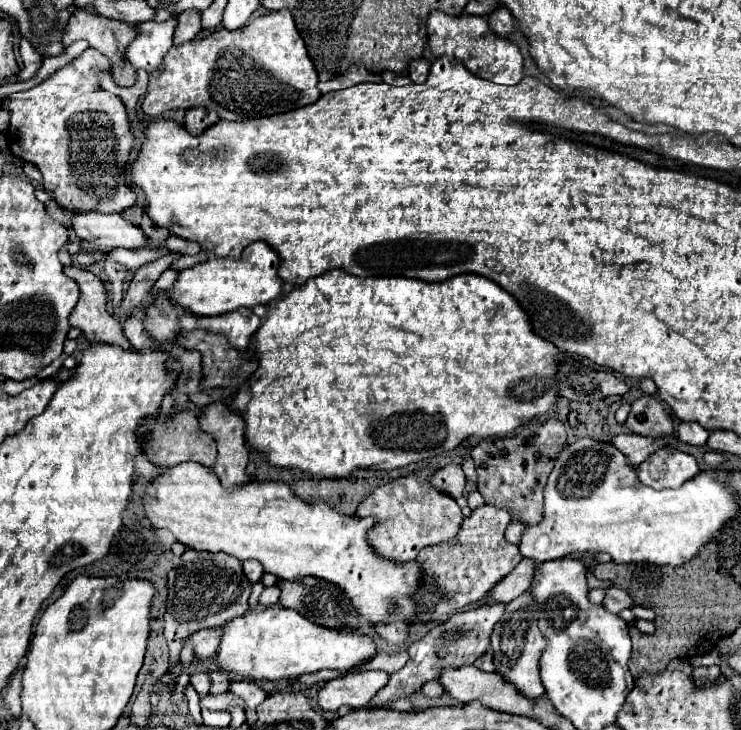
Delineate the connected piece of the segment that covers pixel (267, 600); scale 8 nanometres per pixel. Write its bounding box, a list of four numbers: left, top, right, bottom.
[260,586,280,606]

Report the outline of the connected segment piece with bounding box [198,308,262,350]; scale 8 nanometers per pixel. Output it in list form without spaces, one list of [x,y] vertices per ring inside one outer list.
[[[240,308],[240,310],[214,316],[214,318],[206,318],[206,316],[198,318],[198,326],[212,328],[212,332],[224,332],[230,344],[242,350],[252,348],[252,338],[256,330],[260,328],[260,322],[262,320],[250,308]]]

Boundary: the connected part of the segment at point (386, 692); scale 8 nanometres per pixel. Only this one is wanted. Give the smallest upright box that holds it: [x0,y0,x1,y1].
[370,604,504,708]

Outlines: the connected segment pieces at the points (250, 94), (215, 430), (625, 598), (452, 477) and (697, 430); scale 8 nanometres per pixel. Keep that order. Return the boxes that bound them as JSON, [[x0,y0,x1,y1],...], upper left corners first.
[[142,10,320,120],[200,402,250,486],[604,586,634,612],[430,464,466,498],[676,422,710,446]]

